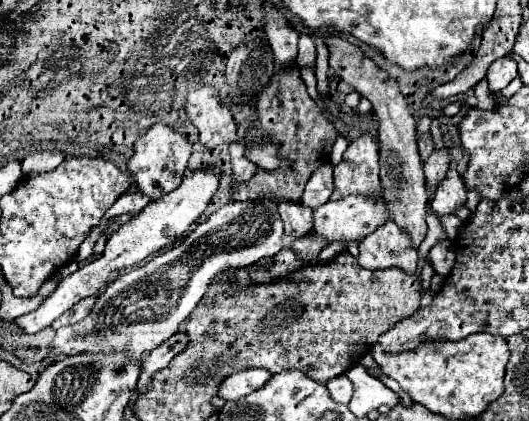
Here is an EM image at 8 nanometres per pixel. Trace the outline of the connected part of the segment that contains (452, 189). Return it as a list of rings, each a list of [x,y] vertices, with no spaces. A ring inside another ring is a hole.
[[[448,172],[430,206],[438,216],[444,216],[444,214],[454,214],[464,204],[466,204],[466,188],[462,176],[458,172]]]

